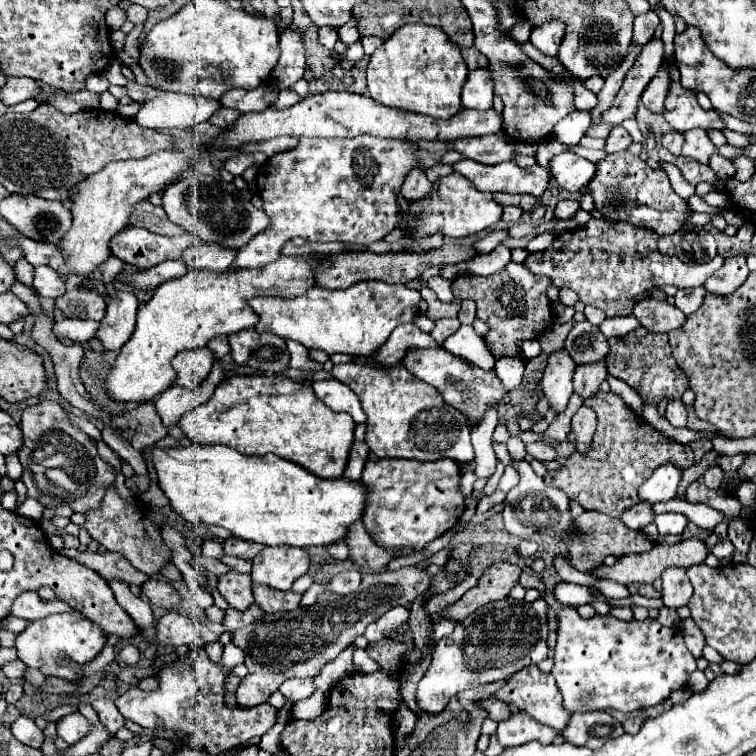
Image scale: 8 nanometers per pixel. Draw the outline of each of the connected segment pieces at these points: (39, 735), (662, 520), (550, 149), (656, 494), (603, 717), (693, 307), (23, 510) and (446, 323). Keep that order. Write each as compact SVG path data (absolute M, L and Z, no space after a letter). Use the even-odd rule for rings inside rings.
M17 717L13 723L11 723L11 733L15 739L19 739L21 743L29 745L29 747L41 747L43 743L43 731L35 725L35 721L31 717Z
M659 513L655 515L655 525L659 535L681 535L687 525L687 517L683 513Z
M543 139L543 141L539 143L539 153L535 155L535 159L537 160L538 165L541 165L541 167L545 167L545 169L547 169L549 159L551 159L553 155L558 155L566 150L567 146L559 143L555 139Z
M665 463L657 467L655 473L639 487L639 499L649 503L673 499L677 495L681 477L683 477L683 469L673 463Z
M599 711L593 715L573 715L567 727L561 731L565 743L589 749L601 749L603 743L615 739L623 733L619 721L615 721L609 713Z
M691 287L691 289L679 289L675 293L675 307L681 309L685 315L691 315L693 311L697 311L703 303L707 289L705 287Z
M25 497L25 501L17 507L17 513L19 515L29 517L29 519L35 519L35 521L39 521L43 517L43 511L45 511L45 507L35 497Z
M451 317L451 319L437 319L435 321L435 327L433 327L433 331L431 331L431 337L441 345L457 327L459 327L461 323L459 323L459 319L457 317Z

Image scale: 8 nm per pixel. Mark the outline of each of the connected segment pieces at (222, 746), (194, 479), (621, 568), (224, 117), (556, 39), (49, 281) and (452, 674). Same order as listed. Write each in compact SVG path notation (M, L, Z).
M233 643L224 646L221 665L213 663L205 649L193 651L157 675L159 689L141 691L139 687L131 687L115 699L115 705L125 719L131 719L141 727L181 731L191 735L199 747L211 755L231 751L239 745L259 743L259 739L277 723L279 711L269 703L249 709L225 705L225 681L236 665L244 663L244 659L243 650Z
M193 443L191 447L171 447L171 449L155 449L151 447L151 455L153 455L153 465L155 465L155 473L157 473L157 483L159 487L163 489L163 493L167 495L171 507L183 515L187 521L191 523L207 523L207 525L219 525L219 527L225 527L229 531L233 531L235 537L241 537L245 541L255 541L255 543L263 543L267 547L279 547L279 545L287 545L287 547L329 547L333 543L339 543L339 541L345 541L347 533L349 533L349 527L355 525L357 521L363 519L363 511L365 511L365 503L367 503L367 497L369 497L369 487L363 483L363 481L353 481L353 479L347 479L347 477L337 477L337 479L323 479L323 477L317 477L305 469L301 469L301 465L293 463L293 461L287 461L287 459L281 459L281 457L275 457L275 455L243 455L243 453L237 453L225 445L199 445L199 443Z
M689 537L689 539L683 539L683 541L675 543L675 545L661 545L659 543L651 551L629 553L625 557L619 557L613 567L601 565L593 573L599 575L599 577L605 577L605 579L613 579L613 581L623 583L623 585L629 585L629 583L653 583L655 579L661 577L665 567L691 567L691 565L699 565L699 563L705 561L707 555L709 555L707 543L703 539L699 539L699 537Z
M221 107L221 109L217 109L213 115L211 115L211 119L209 119L209 123L213 125L213 127L219 127L219 129L225 129L225 127L229 127L237 117L239 117L241 113L239 111L235 111L235 109L227 109L227 107Z
M549 21L549 23L543 23L541 27L535 27L531 31L531 43L543 53L543 55L549 55L549 57L557 57L557 49L561 45L561 39L563 39L563 23L557 23L557 21Z
M35 267L35 275L33 275L33 287L41 297L51 297L57 299L65 293L65 283L59 279L57 271L53 271L51 267Z
M505 597L487 603L437 643L431 665L417 687L417 705L425 713L439 713L459 691L507 679L523 667L537 665L549 653L547 633L547 605L543 599L527 603Z

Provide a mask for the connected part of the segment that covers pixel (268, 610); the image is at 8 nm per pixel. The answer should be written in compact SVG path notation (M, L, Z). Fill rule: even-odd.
M253 583L255 603L261 607L265 615L273 615L277 611L293 611L299 607L301 595L295 591L277 591L273 587L265 587L261 583Z

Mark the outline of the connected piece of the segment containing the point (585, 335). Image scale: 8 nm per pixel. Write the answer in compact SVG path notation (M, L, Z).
M581 321L575 323L573 329L569 331L565 349L571 353L573 361L581 365L603 359L609 351L609 345L607 345L607 337L599 331L599 327L591 325L589 321Z

